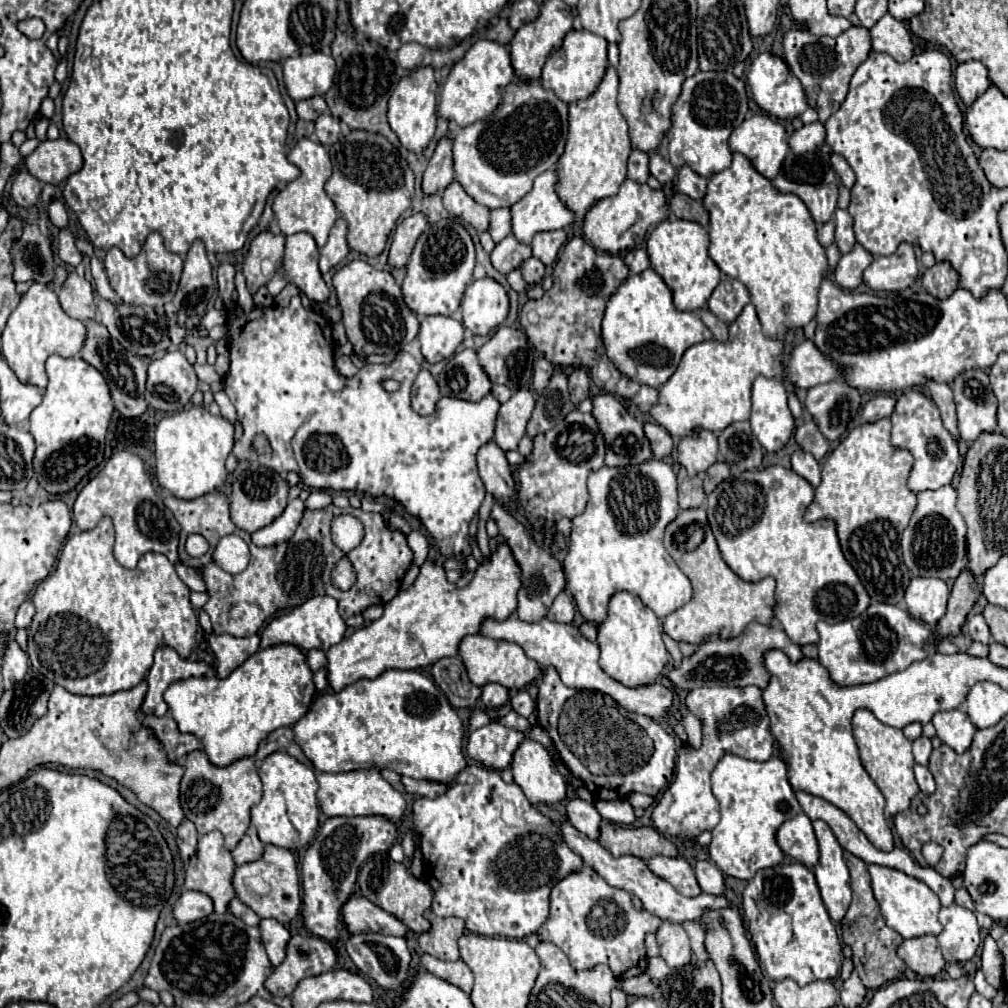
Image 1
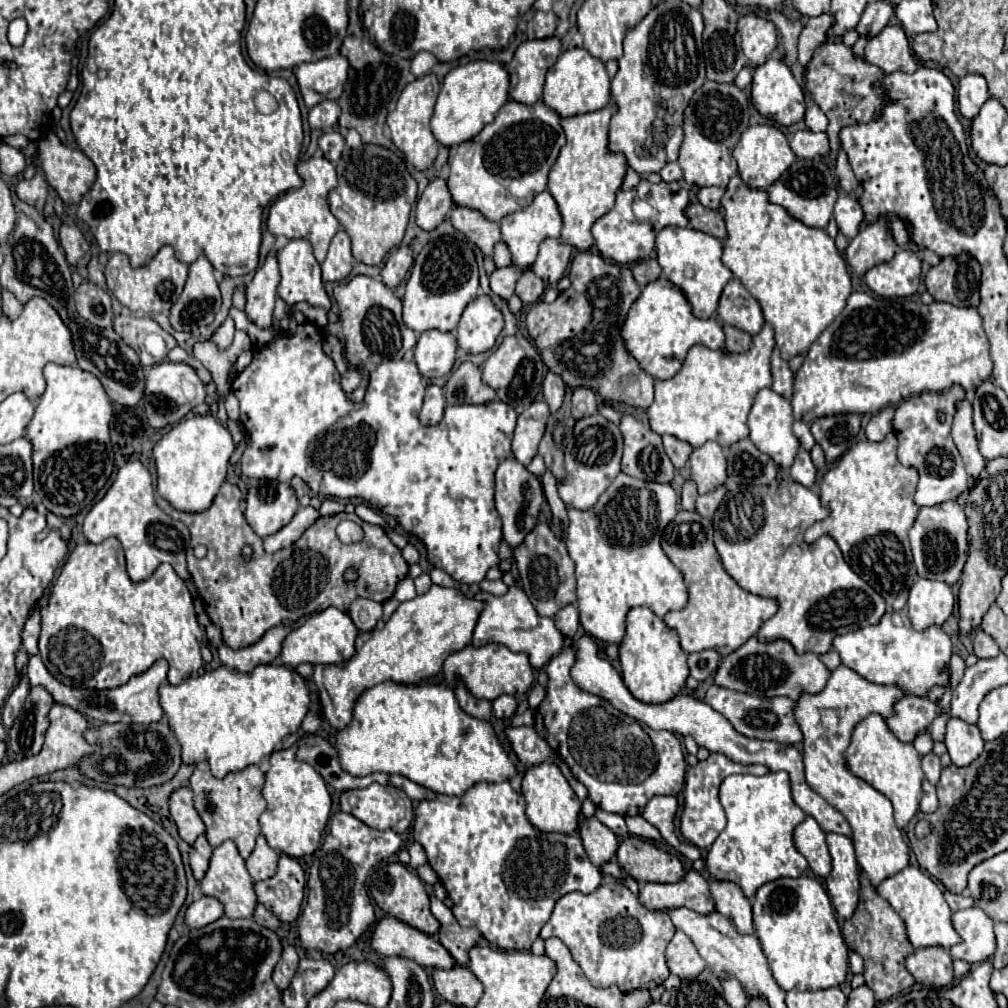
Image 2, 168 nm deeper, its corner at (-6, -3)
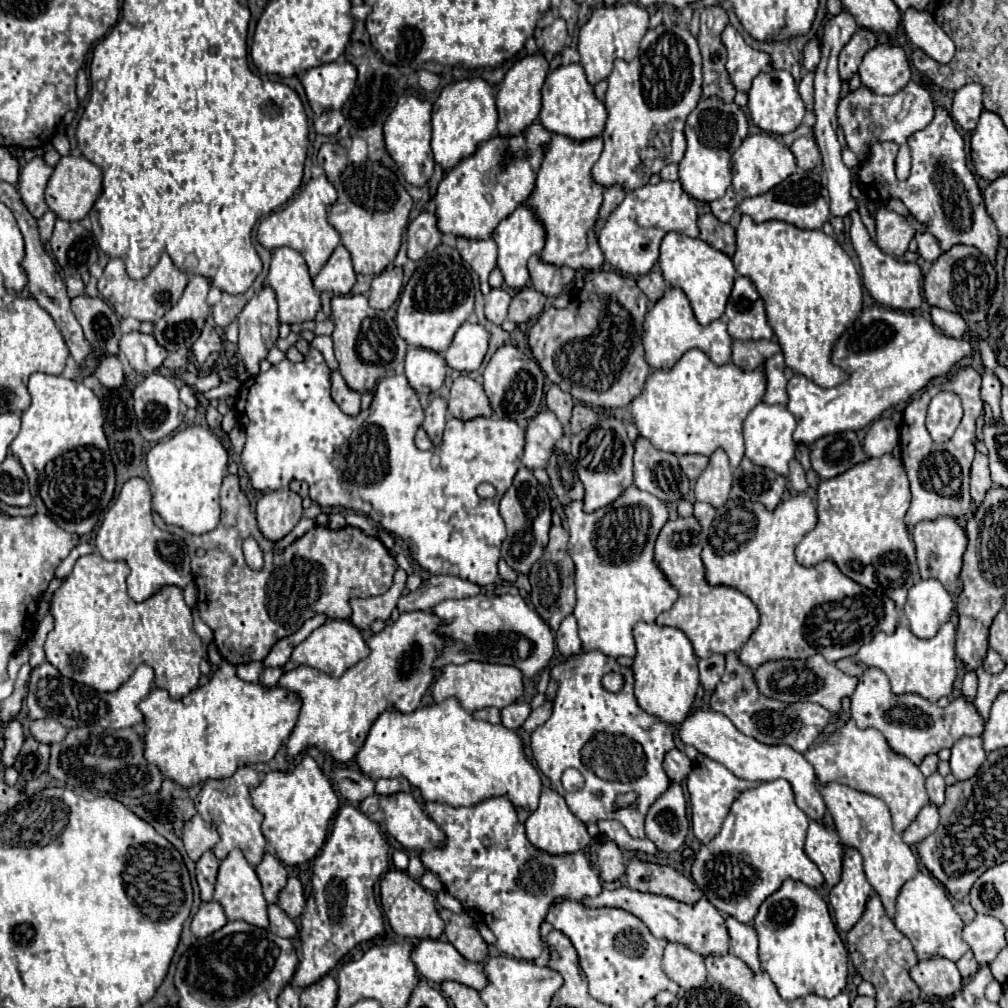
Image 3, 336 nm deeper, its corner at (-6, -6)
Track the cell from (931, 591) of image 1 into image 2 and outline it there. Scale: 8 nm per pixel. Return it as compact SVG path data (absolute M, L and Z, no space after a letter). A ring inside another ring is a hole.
M918 579L908 597L908 615L914 629L942 625L954 609L952 589L942 581Z

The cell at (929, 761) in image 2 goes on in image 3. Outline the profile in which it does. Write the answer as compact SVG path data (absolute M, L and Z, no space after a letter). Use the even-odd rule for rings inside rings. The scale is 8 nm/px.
M934 772L934 774L930 774L928 778L926 778L926 790L928 790L928 796L930 796L930 800L936 804L936 806L940 806L942 802L944 802L944 778L938 774L938 772Z

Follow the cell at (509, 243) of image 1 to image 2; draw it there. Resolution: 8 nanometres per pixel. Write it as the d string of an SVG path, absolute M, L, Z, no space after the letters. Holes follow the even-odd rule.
M510 265L510 267L504 267L504 269L496 269L492 275L490 275L490 289L494 295L498 295L500 299L508 301L514 293L514 287L516 287L516 281L520 277L522 269L516 267L516 265Z

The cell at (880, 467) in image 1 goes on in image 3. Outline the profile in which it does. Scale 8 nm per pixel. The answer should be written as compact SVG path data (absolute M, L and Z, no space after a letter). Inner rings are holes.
M892 452L880 458L868 458L848 468L840 476L822 480L818 486L818 524L796 546L796 560L804 566L814 566L820 560L832 560L848 578L870 590L884 592L890 600L894 600L896 608L900 610L904 606L906 592L914 584L914 576L918 572L914 542L904 522L908 506L910 506L910 488L906 480L906 470L900 456Z

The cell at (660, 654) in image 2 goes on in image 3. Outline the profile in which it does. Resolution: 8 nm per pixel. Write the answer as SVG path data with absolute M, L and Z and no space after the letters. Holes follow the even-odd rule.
M638 622L634 626L636 656L632 662L634 672L634 694L648 714L660 718L666 724L678 726L690 712L696 688L698 688L698 660L686 634L678 628Z

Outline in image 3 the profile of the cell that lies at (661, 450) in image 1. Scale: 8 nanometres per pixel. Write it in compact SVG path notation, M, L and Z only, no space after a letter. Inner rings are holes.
M684 454L684 456L678 456L678 462L682 472L694 480L704 470L704 464L708 464L708 458L700 454Z

